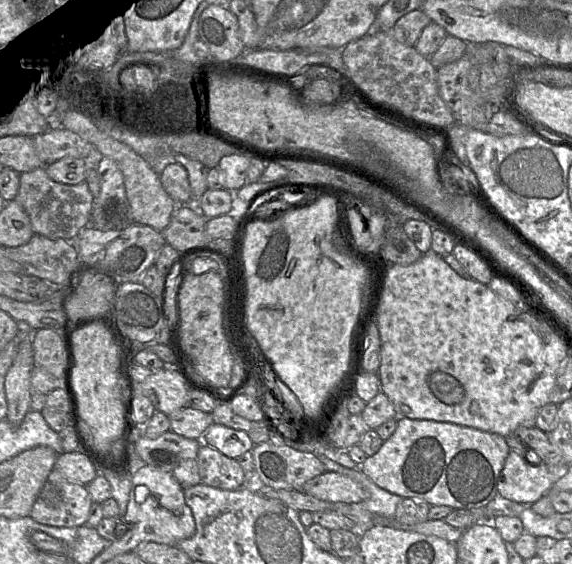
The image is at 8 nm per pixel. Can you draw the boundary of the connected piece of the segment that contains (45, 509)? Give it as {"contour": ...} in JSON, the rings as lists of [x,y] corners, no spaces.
{"contour":[[[54,466],[30,516],[38,523],[56,527],[85,525],[93,504],[86,486],[69,481]]]}

